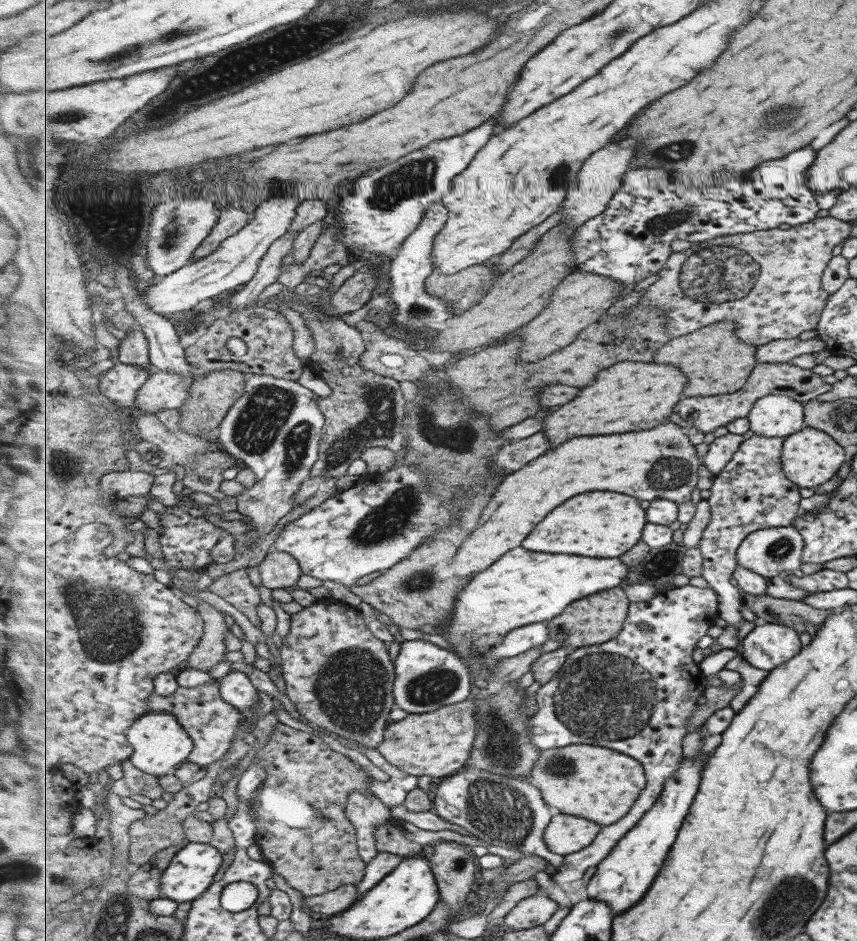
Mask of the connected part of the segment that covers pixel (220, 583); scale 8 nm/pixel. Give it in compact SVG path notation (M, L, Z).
M249 568L227 573L214 580L208 590L237 607L254 625L261 626L257 606L261 604L261 592L251 584Z

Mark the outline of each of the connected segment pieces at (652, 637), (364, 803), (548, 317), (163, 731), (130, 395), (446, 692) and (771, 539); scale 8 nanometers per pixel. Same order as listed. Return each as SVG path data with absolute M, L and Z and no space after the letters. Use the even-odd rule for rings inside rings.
M691 584L671 589L659 588L648 602L632 603L626 624L617 637L603 644L572 649L557 676L539 689L539 708L529 721L529 738L537 748L544 751L583 743L611 748L642 762L648 782L638 802L634 804L635 810L632 809L627 818L624 817L613 826L603 827L595 841L586 849L565 856L565 865L557 868L557 872L551 876L557 886L579 880L587 870L598 867L613 848L656 806L667 782L681 768L686 758L683 740L687 736L687 722L695 714L699 704L695 696L704 694L708 687L705 683L706 676L699 668L699 642L708 635L709 628L715 626L717 618L720 618L720 601L715 589L699 588ZM641 624L649 627L643 629Z
M361 791L351 794L346 803L346 816L358 832L358 851L365 863L379 854L375 830L387 821L395 820L391 810L375 795L365 795Z
M571 272L559 288L555 289L551 301L539 317L519 330L517 338L522 338L522 351L519 352L518 360L523 363L537 363L573 344L579 332L597 322L613 306L624 287L621 280L617 282L609 276L591 272Z
M160 711L149 712L139 718L128 731L128 739L134 746L131 762L143 772L152 774L158 779L175 772L181 764L188 761L195 744L191 734L183 728L175 714Z
M119 362L101 374L98 386L112 404L130 411L136 405L139 390L150 376L149 370Z
M423 640L400 641L395 660L396 678L394 695L397 707L408 714L433 713L445 706L465 701L472 692L471 667L455 653Z
M794 524L764 528L749 534L738 550L738 566L749 568L767 580L775 581L779 577L786 577L793 573L798 574L803 564L803 545L806 544L802 531Z

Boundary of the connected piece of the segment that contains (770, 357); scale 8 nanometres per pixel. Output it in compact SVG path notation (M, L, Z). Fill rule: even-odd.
M786 339L771 341L757 348L757 361L769 365L786 364L793 358L813 353L816 346L816 342L811 340Z

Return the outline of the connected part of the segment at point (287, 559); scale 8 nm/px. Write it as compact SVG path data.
M283 551L268 553L258 565L261 584L270 590L295 586L302 574L301 564L295 556Z

